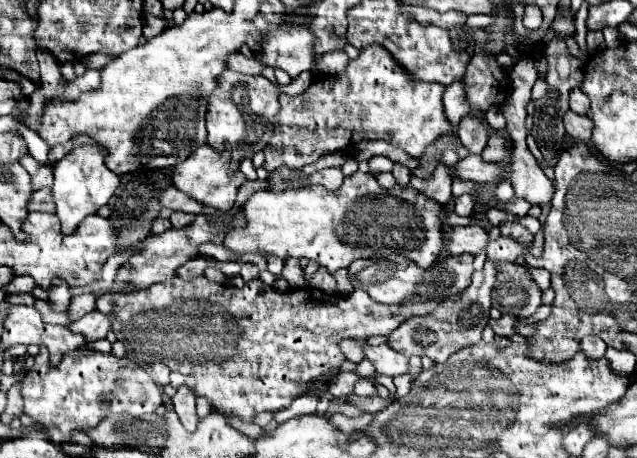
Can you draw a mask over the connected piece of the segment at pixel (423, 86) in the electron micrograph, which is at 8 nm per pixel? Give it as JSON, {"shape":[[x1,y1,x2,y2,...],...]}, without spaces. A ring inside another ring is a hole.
{"shape":[[366,46,356,60,350,60,342,74,318,78,298,96,280,94,278,128,264,148,264,168,268,172,282,164,304,168,316,162,324,152,340,150,354,155,358,142,380,138,402,148,408,156,420,158,428,144,454,130,452,122,446,118,442,94,442,84,414,80,384,46]]}

